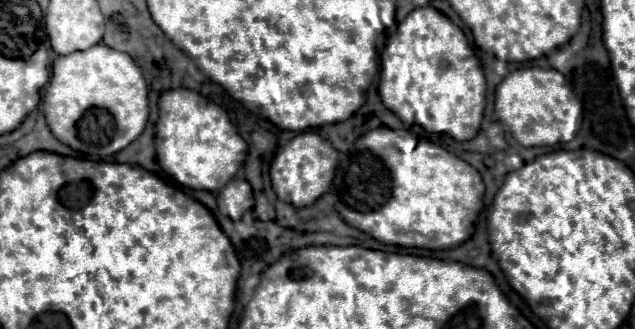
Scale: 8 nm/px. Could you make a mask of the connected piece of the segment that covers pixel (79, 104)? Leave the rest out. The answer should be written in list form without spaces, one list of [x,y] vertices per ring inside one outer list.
[[[98,43],[92,49],[76,51],[76,53],[58,57],[54,61],[52,79],[46,85],[46,95],[44,95],[44,115],[46,115],[48,127],[52,129],[58,141],[70,145],[74,151],[88,155],[90,159],[104,159],[124,149],[144,131],[146,119],[148,119],[146,97],[148,97],[148,85],[142,77],[140,67],[132,61],[132,57],[126,53],[114,51],[104,43]]]

